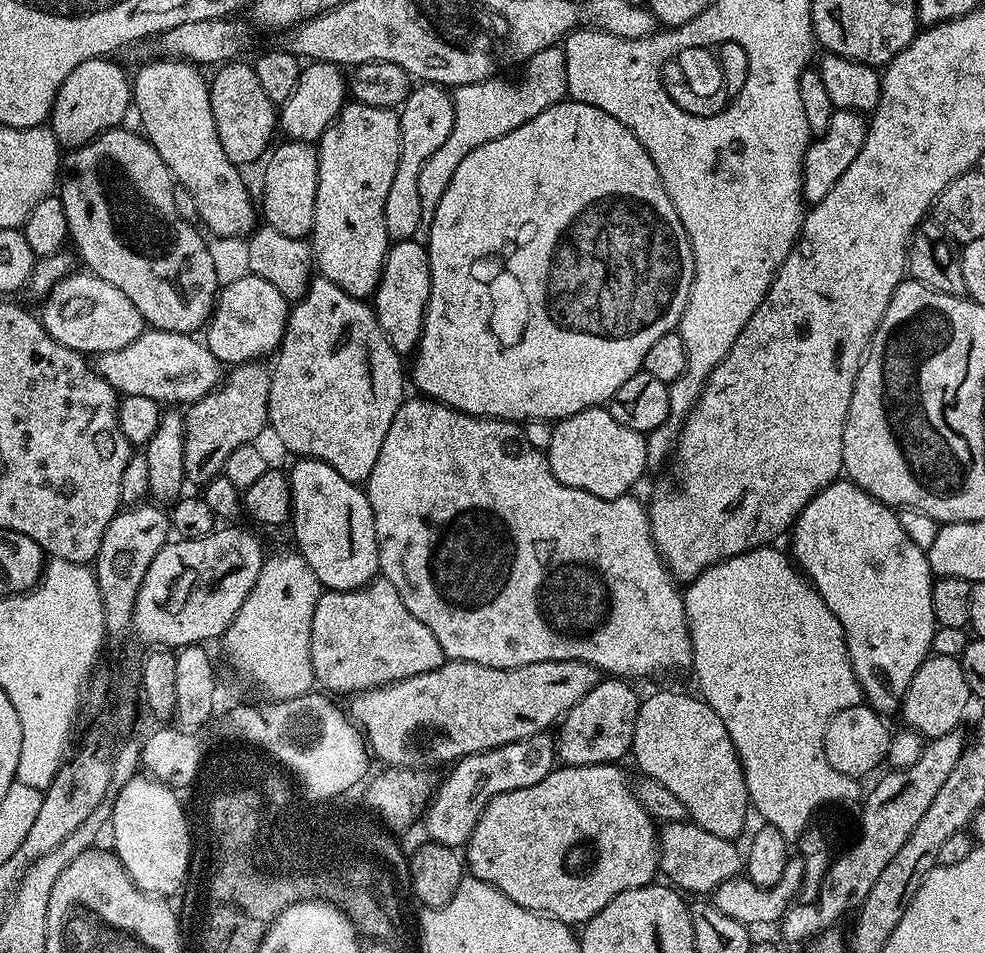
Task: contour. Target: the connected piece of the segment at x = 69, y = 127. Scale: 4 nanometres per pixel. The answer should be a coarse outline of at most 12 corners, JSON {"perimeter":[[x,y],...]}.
{"perimeter":[[98,54],[65,75],[52,133],[80,148],[125,123],[132,85]]}

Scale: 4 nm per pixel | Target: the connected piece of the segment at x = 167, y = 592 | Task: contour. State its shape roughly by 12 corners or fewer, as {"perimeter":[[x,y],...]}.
{"perimeter":[[217,527],[158,550],[133,629],[179,650],[223,637],[266,551]]}

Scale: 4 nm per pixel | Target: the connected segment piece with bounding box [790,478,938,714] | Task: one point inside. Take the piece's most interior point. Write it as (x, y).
(877, 583)

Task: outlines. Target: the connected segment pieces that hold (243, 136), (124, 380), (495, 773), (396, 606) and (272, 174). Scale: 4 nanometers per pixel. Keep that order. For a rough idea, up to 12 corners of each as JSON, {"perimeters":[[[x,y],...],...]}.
{"perimeters":[[[225,62],[208,93],[226,158],[265,159],[278,108],[251,63]],[[145,330],[95,357],[124,396],[187,406],[222,379],[187,332]],[[548,732],[462,757],[422,817],[431,843],[467,845],[495,796],[557,764]],[[377,578],[321,591],[316,684],[368,692],[446,662]],[[285,139],[265,168],[262,220],[311,237],[318,154]]]}

